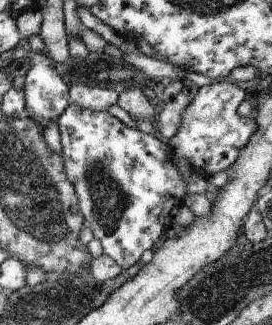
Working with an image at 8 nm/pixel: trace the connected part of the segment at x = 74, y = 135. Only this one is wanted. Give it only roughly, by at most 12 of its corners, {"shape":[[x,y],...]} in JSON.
{"shape":[[71,102],[55,121],[84,226],[122,270],[185,197],[165,141]]}

